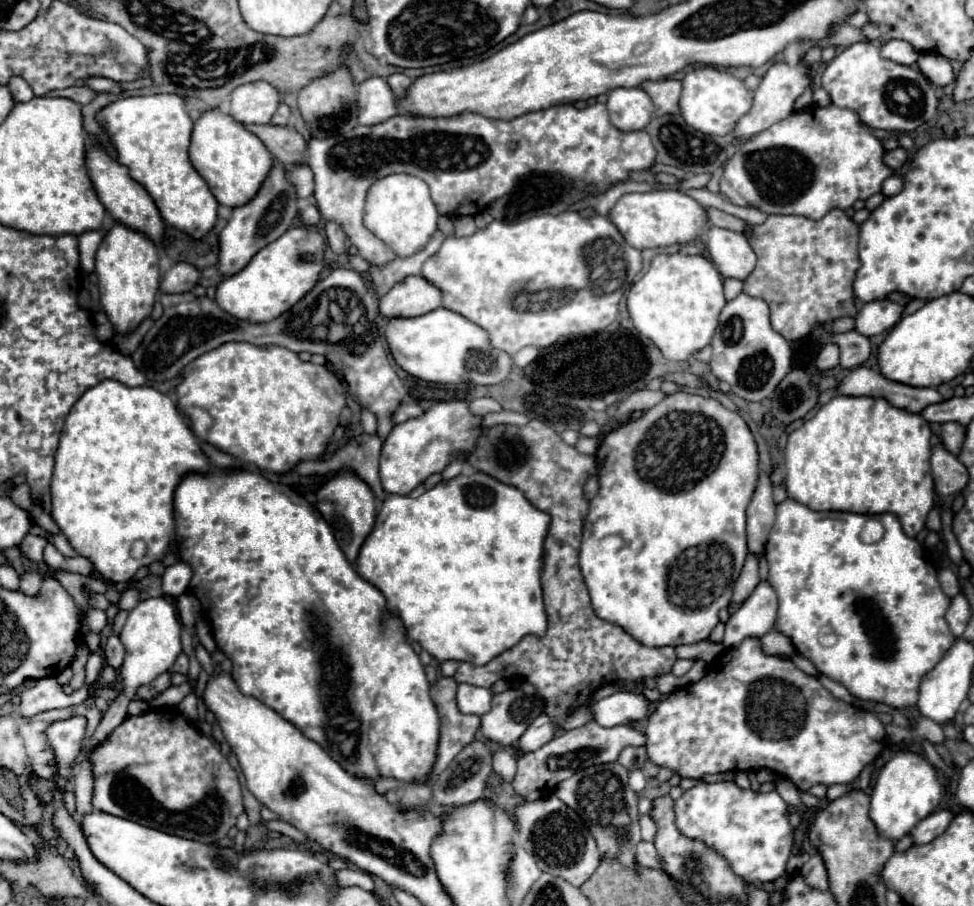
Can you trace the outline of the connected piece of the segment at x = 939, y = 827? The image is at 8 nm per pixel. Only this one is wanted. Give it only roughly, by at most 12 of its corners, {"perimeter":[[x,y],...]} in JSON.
{"perimeter":[[936,811],[910,833],[914,845],[930,843],[950,825],[950,811]]}

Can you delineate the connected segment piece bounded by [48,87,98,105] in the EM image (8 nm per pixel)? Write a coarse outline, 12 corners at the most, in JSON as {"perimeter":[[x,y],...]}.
{"perimeter":[[66,87],[50,91],[50,97],[68,97],[80,105],[86,105],[98,97],[90,87]]}

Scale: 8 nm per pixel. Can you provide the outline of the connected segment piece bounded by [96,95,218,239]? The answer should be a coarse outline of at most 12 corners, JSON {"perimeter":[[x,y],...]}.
{"perimeter":[[180,95],[96,113],[166,225],[200,239],[218,201],[188,157]]}

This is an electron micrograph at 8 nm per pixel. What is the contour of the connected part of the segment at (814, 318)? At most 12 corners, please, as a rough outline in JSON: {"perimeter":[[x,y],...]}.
{"perimeter":[[770,215],[744,291],[788,341],[856,315],[858,225]]}

